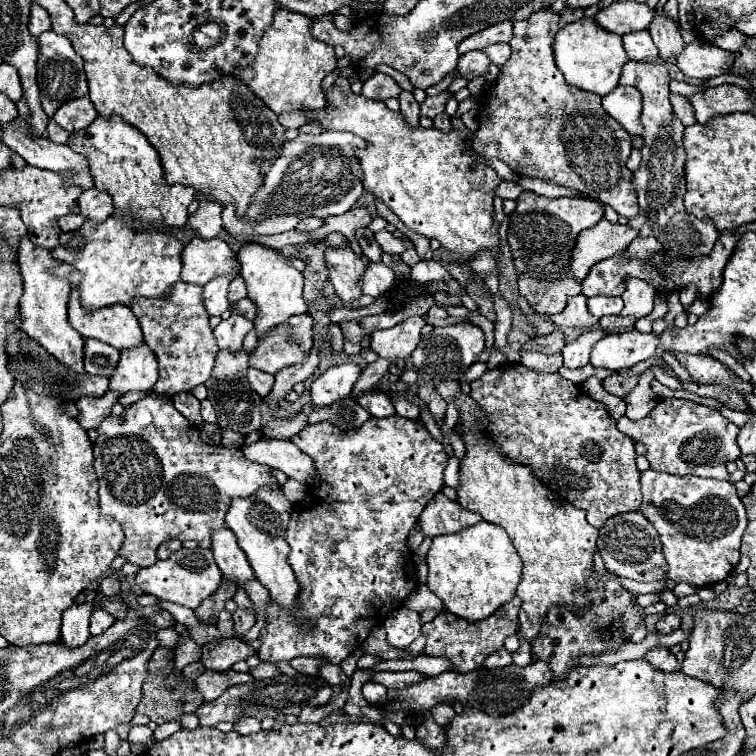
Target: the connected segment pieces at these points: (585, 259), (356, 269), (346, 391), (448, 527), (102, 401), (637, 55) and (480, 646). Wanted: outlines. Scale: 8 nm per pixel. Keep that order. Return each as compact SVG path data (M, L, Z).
M600 221L592 229L584 229L578 235L578 241L570 257L570 273L576 281L584 281L592 265L624 251L634 239L636 231L628 225L612 225L610 221Z
M330 233L324 237L326 249L324 259L328 267L328 279L336 289L336 295L348 305L354 303L360 291L360 277L364 275L370 261L366 257L358 257L352 251L350 241L342 233Z
M344 363L326 369L310 387L312 403L316 407L324 407L348 397L358 377L360 377L360 367L354 363Z
M438 493L432 499L432 503L428 503L428 507L422 511L422 515L418 519L422 533L428 537L458 533L480 521L482 521L482 517L478 513L460 507L458 501L450 501L442 493Z
M108 389L102 397L90 397L90 395L80 397L78 399L78 409L80 409L78 421L82 423L82 427L96 429L100 425L100 421L112 413L112 405L118 403L120 397L122 397L122 393L112 391L112 389Z
M650 31L626 33L624 35L624 47L626 47L628 57L634 61L650 61L658 55L658 49L650 37Z
M516 597L506 601L488 619L476 621L476 623L464 621L450 611L442 611L440 615L436 615L434 621L422 625L422 635L426 635L424 653L432 655L432 657L448 659L456 673L470 673L470 671L482 667L482 663L486 661L486 657L490 653L502 649L506 637L518 633L518 611L520 611L520 599L516 599Z

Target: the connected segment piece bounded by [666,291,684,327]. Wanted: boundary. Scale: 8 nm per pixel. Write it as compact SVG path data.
M672 291L672 295L668 293L668 313L666 313L666 321L668 321L668 327L674 327L674 317L676 315L680 315L682 311L684 311L684 307L682 307L682 303L680 303L680 299L678 299L678 291Z

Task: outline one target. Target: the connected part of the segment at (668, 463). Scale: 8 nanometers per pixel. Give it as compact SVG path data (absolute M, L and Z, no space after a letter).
M660 399L656 407L640 421L630 421L628 417L618 419L618 429L634 441L646 445L646 459L650 461L652 471L730 481L726 463L740 457L736 445L738 427L722 417L716 409L688 399Z

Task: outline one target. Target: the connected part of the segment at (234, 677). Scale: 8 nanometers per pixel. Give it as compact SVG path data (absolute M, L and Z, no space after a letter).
M232 669L222 671L222 673L218 673L218 671L204 671L196 679L196 685L198 685L198 691L204 695L204 699L212 701L218 695L222 695L228 687L238 685L238 683L248 683L250 679L252 679L250 673L236 673Z

